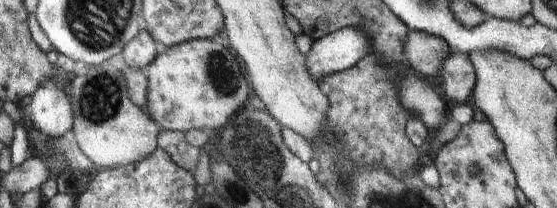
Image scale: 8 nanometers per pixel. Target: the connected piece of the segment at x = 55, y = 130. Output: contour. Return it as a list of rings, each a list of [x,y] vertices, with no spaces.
[[[49,80],[41,86],[26,104],[29,119],[37,131],[43,132],[49,138],[63,137],[67,131],[71,133],[71,103],[53,81]]]

